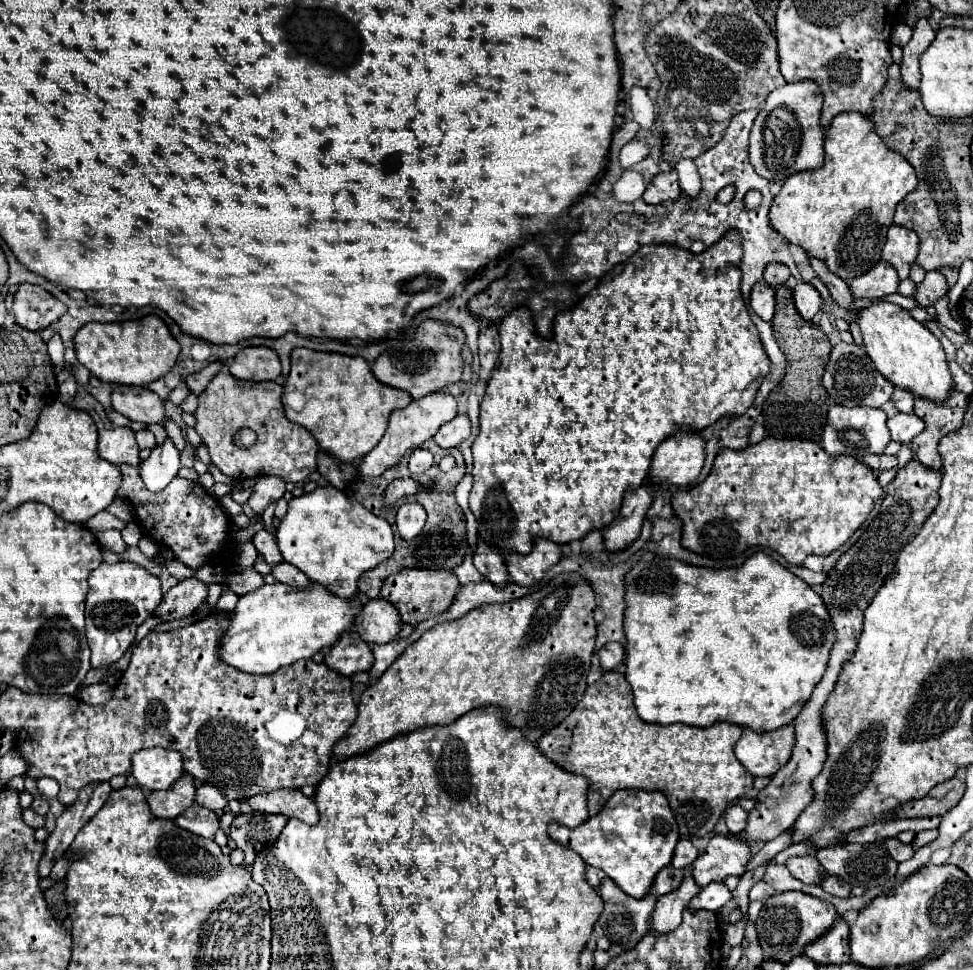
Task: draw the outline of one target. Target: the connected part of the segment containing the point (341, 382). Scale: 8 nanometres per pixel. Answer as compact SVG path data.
M295 348L291 352L291 372L283 388L286 417L309 430L321 452L341 462L353 462L373 450L387 430L389 414L411 402L405 390L385 388L361 356L353 358L307 348Z

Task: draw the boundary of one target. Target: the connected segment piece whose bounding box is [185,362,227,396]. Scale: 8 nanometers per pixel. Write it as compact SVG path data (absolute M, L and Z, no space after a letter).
M213 362L213 364L205 366L203 370L199 370L199 372L191 374L191 376L187 376L187 378L185 378L185 384L187 384L187 388L191 390L191 394L199 396L199 394L207 388L207 384L213 380L213 376L219 374L219 372L223 372L223 370L227 370L227 368L225 368L221 362Z

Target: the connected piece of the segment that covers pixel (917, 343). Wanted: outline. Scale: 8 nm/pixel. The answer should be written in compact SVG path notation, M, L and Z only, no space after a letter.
M879 300L873 306L861 310L859 328L863 332L865 352L873 360L875 368L893 386L909 390L911 394L937 404L945 402L951 396L953 378L941 342L921 322L913 320L907 310L891 302Z

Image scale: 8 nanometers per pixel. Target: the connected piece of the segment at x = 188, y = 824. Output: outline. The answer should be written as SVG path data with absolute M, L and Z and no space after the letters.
M193 804L189 810L185 810L185 814L179 814L173 822L179 828L189 830L199 836L205 836L205 838L213 838L219 828L217 814L205 806L199 806L199 804Z

